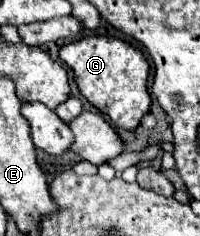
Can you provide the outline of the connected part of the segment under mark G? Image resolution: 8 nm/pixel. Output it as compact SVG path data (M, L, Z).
M89 35L69 45L63 45L59 49L59 57L73 69L75 83L79 85L83 97L95 109L107 115L113 125L121 129L135 129L139 125L141 117L149 111L151 105L151 97L147 91L149 63L143 57L141 49L129 45L123 39Z

